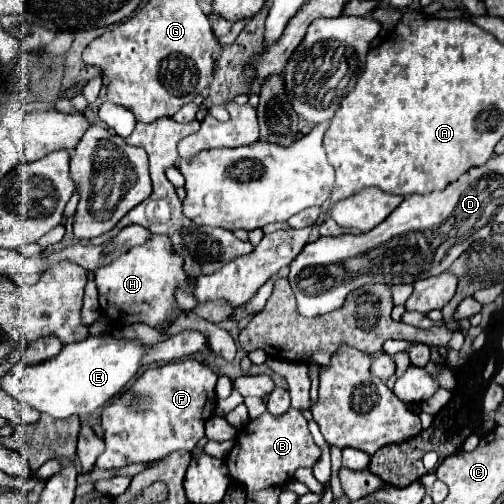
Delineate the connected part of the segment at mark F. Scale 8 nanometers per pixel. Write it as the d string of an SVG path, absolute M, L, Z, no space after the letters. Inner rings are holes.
M184 360L184 362L172 362L172 364L148 368L124 394L120 394L102 410L106 450L98 456L96 466L122 468L136 462L160 460L164 454L170 454L174 450L192 452L198 440L204 436L206 420L216 412L216 392L214 392L216 380L218 374L210 370L206 364L200 364L196 360Z

